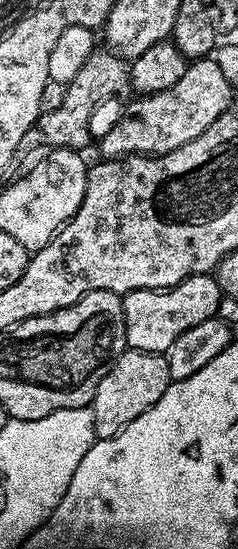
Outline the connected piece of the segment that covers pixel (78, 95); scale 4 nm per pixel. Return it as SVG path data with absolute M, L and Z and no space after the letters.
M97 50L86 58L82 70L74 74L74 78L66 85L66 98L62 98L62 106L56 107L49 112L41 112L34 129L35 135L40 135L40 140L49 149L70 148L73 150L84 150L91 138L92 115L96 107L103 100L116 96L125 87L132 83L130 64L123 56L116 55L111 50Z

